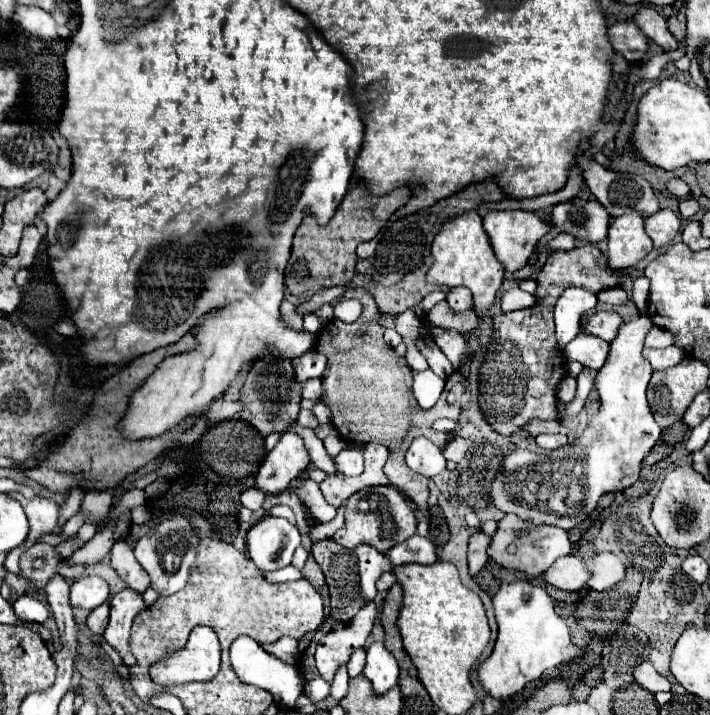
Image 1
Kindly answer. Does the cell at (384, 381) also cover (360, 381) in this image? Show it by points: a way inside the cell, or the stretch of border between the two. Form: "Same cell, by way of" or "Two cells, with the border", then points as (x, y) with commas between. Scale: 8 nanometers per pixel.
Same cell, by way of (370, 389)

